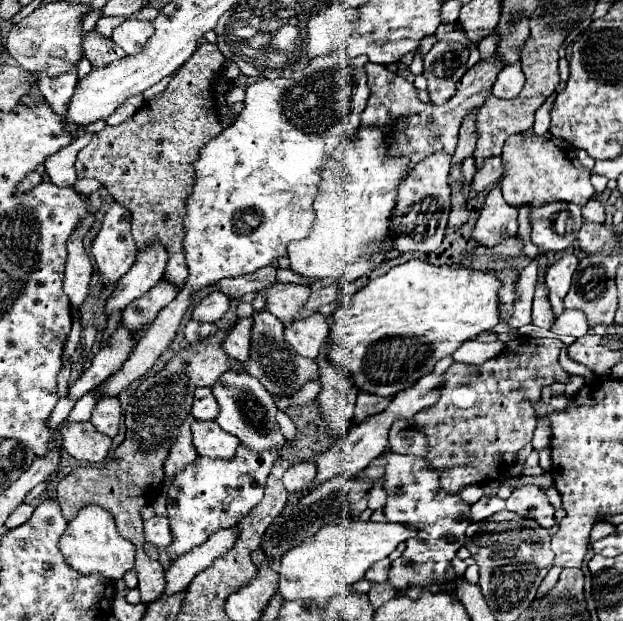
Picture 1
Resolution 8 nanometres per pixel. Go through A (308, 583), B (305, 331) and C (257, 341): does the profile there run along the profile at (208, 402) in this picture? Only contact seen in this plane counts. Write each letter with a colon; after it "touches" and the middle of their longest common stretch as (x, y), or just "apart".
A: apart
B: apart
C: apart

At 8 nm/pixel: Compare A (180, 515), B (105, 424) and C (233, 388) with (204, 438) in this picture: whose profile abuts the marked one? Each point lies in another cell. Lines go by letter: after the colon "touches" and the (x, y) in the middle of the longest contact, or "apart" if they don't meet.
A: touches (219, 458)
B: apart
C: touches (228, 431)

